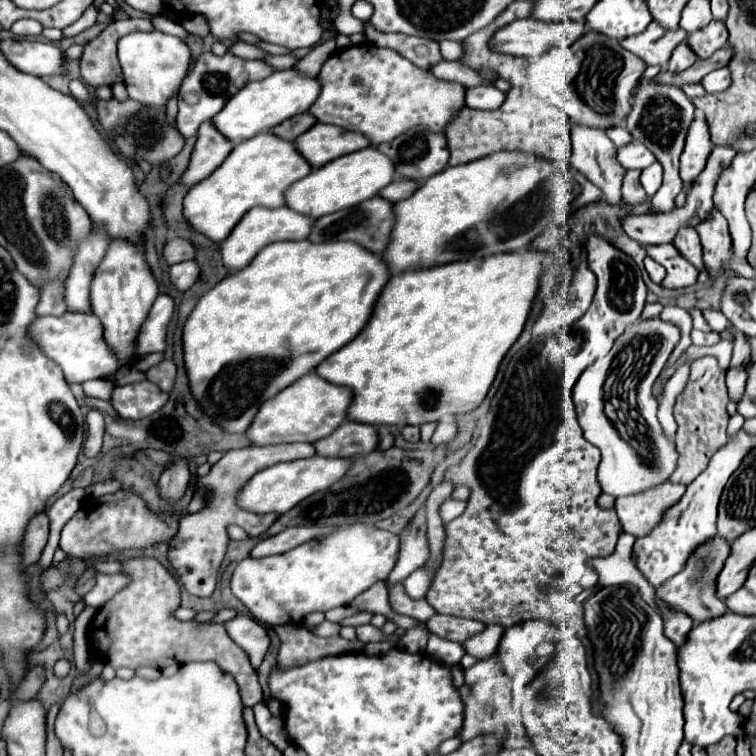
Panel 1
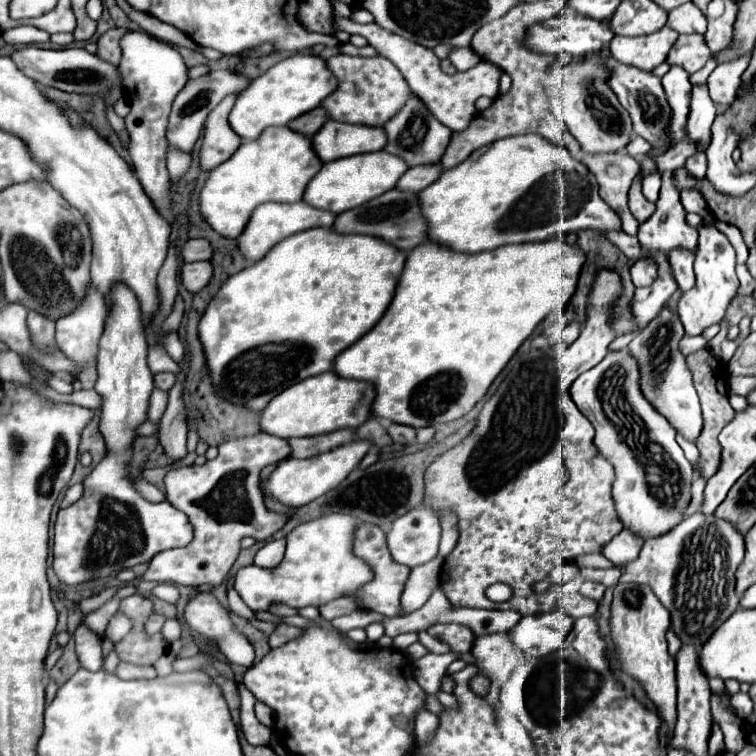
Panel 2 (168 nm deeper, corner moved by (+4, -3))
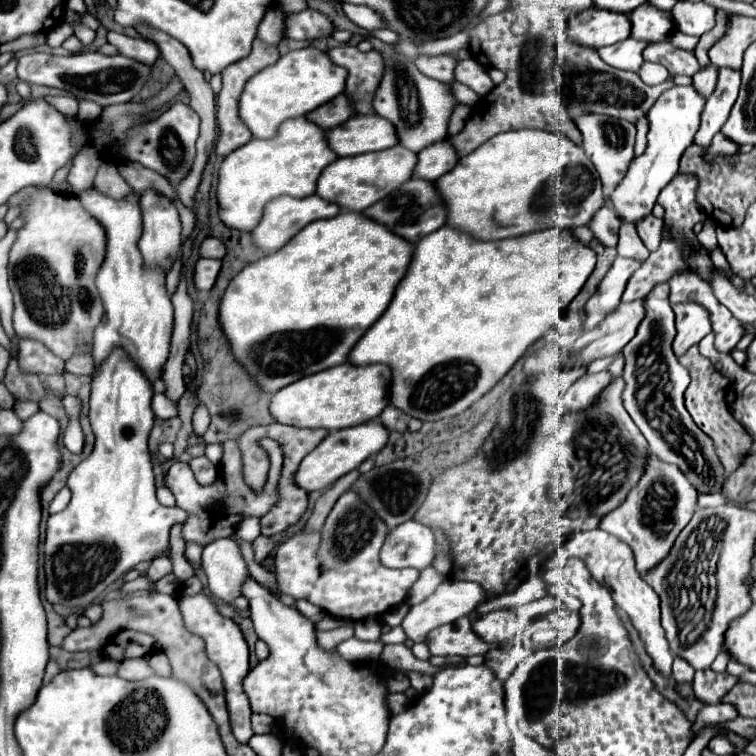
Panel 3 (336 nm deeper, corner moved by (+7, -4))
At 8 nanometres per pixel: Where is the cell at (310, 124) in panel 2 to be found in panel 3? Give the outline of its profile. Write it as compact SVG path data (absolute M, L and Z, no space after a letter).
M340 94L340 96L336 96L334 100L330 100L330 102L322 104L320 108L312 110L312 112L308 114L308 120L312 120L312 122L316 122L318 126L330 130L330 128L336 128L336 126L340 126L342 122L346 122L352 114L354 114L354 112L352 112L352 104L348 104L348 96Z

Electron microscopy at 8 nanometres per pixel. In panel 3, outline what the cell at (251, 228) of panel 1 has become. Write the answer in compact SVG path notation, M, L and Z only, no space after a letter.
M312 194L308 198L292 198L292 196L280 196L276 200L272 200L268 204L268 208L264 208L264 216L260 220L260 224L252 230L254 242L266 250L266 252L276 252L278 248L282 248L292 236L296 236L306 224L320 220L320 218L334 218L340 212L338 204L332 204L324 198L320 198L318 194Z

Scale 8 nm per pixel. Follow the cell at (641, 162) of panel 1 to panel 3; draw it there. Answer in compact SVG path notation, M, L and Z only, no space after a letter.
M720 68L718 86L706 102L706 108L702 114L702 124L694 138L696 144L710 146L712 136L716 132L720 132L724 122L728 120L728 114L738 98L738 88L740 88L740 72L730 70L730 68Z

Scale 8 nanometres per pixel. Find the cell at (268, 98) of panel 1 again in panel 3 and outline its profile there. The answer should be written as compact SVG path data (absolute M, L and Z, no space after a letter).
M300 48L292 50L278 58L276 64L254 74L242 92L240 98L240 118L246 122L254 138L274 138L278 126L288 118L306 116L314 108L330 102L344 92L348 70L332 64L326 52L318 48Z

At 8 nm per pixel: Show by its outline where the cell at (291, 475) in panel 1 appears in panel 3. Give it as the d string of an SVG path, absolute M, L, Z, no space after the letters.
M370 420L364 422L360 426L352 426L352 428L342 428L336 432L330 432L300 464L298 472L296 472L296 484L300 488L304 488L306 492L314 492L314 490L324 490L330 484L334 484L340 476L348 474L350 470L356 470L366 458L378 454L388 442L388 430L384 428L384 424L380 424L378 420Z

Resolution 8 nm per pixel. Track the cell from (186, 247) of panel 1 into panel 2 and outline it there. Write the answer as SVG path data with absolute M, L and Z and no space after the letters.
M189 239L189 241L185 241L185 245L181 247L181 259L185 263L211 259L211 245L209 245L209 241L205 241L205 239Z

